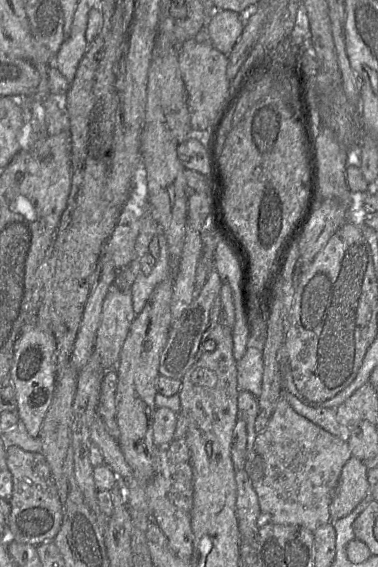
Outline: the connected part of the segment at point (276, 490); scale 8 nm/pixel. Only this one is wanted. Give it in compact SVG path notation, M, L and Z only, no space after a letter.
M285 389L282 390L282 396L277 402L277 405L274 411L271 414L270 421L268 426L265 428L264 431L258 433L254 445L253 451L257 454L263 463L263 476L259 480L253 481L253 487L256 491L259 507L261 514L263 515L263 521L269 521L275 524L291 524L291 525L298 525L307 528L311 532L316 530L318 527L330 523L330 511L329 507L333 499L333 494L335 492L335 488L338 483L338 479L340 477L341 470L346 462L352 457L351 450L348 446L346 441L330 434L329 432L322 429L320 426L316 425L315 423L309 421L308 419L304 418L303 416L297 414L289 405L287 400L283 397L283 392L286 391Z

